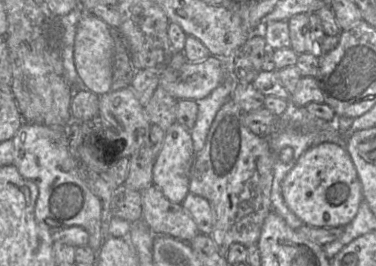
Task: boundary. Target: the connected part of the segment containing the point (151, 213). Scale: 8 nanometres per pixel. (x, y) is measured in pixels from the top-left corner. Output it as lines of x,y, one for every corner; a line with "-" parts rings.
155,185
141,192
142,221
156,235
189,242
199,234
196,223
181,203
170,201

